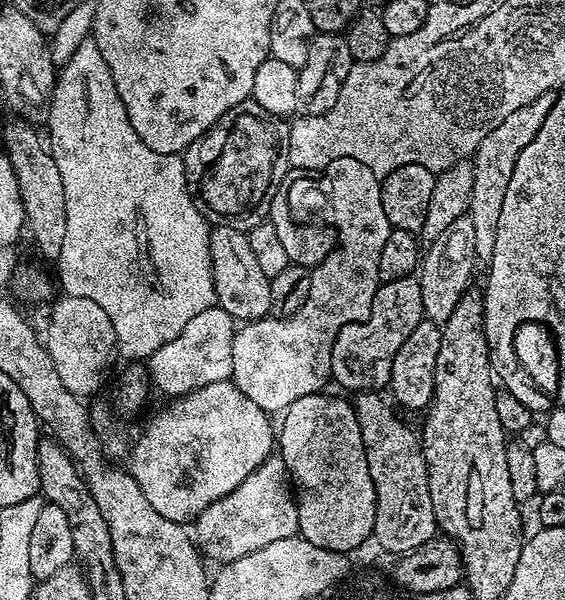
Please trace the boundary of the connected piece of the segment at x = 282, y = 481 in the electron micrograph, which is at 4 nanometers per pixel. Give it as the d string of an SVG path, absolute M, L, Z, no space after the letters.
M269 456L266 461L234 492L222 496L201 510L194 519L194 541L205 559L213 558L216 564L232 562L250 556L259 549L278 540L297 537L298 508L292 477L280 456Z

